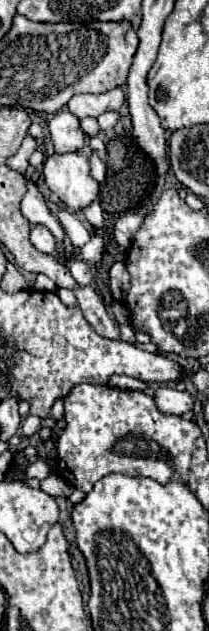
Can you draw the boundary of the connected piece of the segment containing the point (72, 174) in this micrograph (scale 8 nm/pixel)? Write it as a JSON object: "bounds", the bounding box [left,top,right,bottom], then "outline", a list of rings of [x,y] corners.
{"bounds":[44,152,98,210],"outline":[[[50,152],[44,160],[44,178],[70,210],[82,210],[98,198],[98,184],[90,176],[88,158],[80,152]]]}

